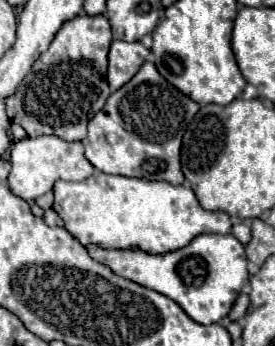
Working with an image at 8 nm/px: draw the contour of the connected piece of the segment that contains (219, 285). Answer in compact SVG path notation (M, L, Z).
M201 234L185 248L167 254L149 254L139 248L109 250L99 244L89 244L87 252L93 260L111 268L117 276L175 300L199 324L215 324L225 318L249 278L245 248L233 234Z

